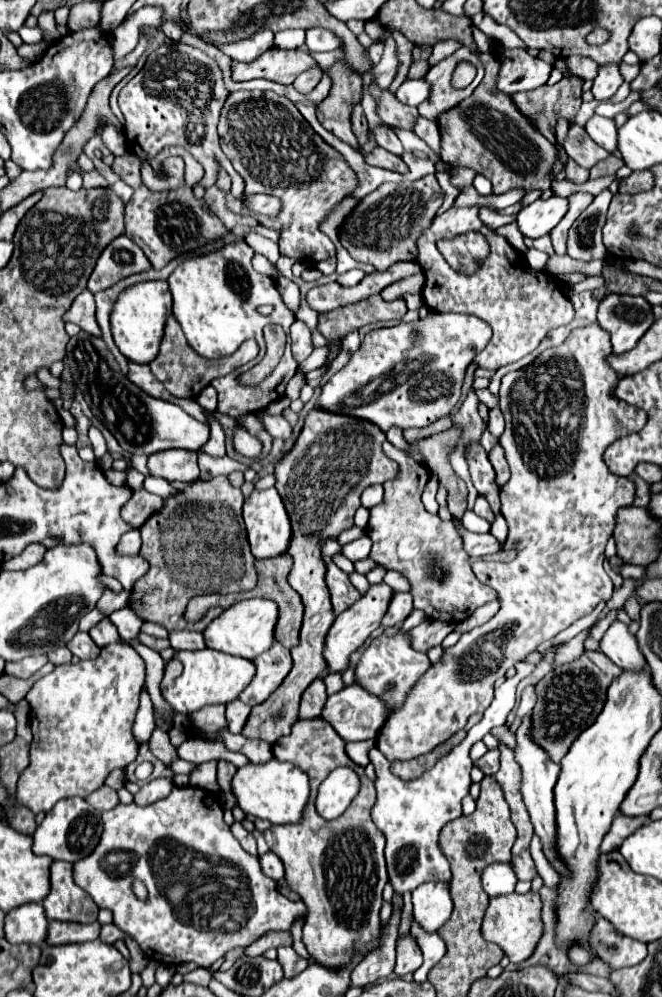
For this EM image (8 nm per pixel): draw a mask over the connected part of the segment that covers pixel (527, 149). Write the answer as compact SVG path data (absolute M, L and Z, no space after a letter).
M478 53L486 75L476 93L438 119L442 135L440 157L448 165L466 165L492 181L492 193L502 195L512 189L546 191L552 185L552 167L556 163L556 145L548 141L538 127L518 111L512 97L496 87L500 61L494 53Z

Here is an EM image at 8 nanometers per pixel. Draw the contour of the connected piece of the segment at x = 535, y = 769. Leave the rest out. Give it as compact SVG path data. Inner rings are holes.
M530 715L524 717L522 725L518 727L516 741L518 741L518 747L516 747L514 755L516 755L516 761L522 767L522 777L524 777L522 779L522 795L524 795L524 803L528 807L534 831L538 833L538 837L542 837L542 843L544 843L544 849L546 849L546 857L550 859L552 867L558 873L564 873L562 865L558 865L558 859L554 857L554 793L552 793L552 789L556 785L560 767L554 765L550 761L550 757L546 757L546 753L542 753L542 749L538 749L538 745L534 745L534 741L530 741Z

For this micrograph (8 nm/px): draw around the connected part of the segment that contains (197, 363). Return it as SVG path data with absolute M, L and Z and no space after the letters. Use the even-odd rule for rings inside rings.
M170 315L166 319L166 327L164 327L164 337L162 337L162 343L160 343L160 353L154 361L150 361L150 369L154 373L154 377L176 397L190 397L190 399L196 399L200 395L200 391L204 387L210 385L212 379L216 377L222 377L246 363L250 363L252 359L258 357L258 343L254 339L248 339L240 345L240 349L228 357L220 357L216 361L212 359L206 359L206 357L200 357L188 343L186 343L186 337L178 325L178 321Z

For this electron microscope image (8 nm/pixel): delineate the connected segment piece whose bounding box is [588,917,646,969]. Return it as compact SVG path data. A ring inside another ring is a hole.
M598 917L590 935L592 951L612 969L638 965L646 957L646 943L634 941L614 929L610 921Z

